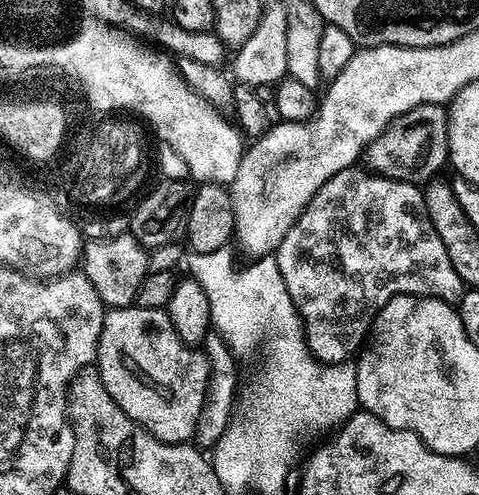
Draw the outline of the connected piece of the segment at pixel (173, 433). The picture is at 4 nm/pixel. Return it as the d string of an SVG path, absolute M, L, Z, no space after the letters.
M136 304L106 309L103 328L97 341L95 368L100 372L107 392L111 392L111 400L115 400L115 404L119 404L119 408L123 408L123 412L127 412L127 416L131 421L138 422L145 428L145 431L156 436L159 441L185 444L194 437L197 425L199 424L200 414L205 408L205 398L209 395L209 358L205 355L204 349L197 346L188 346L181 339L179 332L175 332L175 328L171 324L171 320L165 310L152 310L151 308L143 308Z

